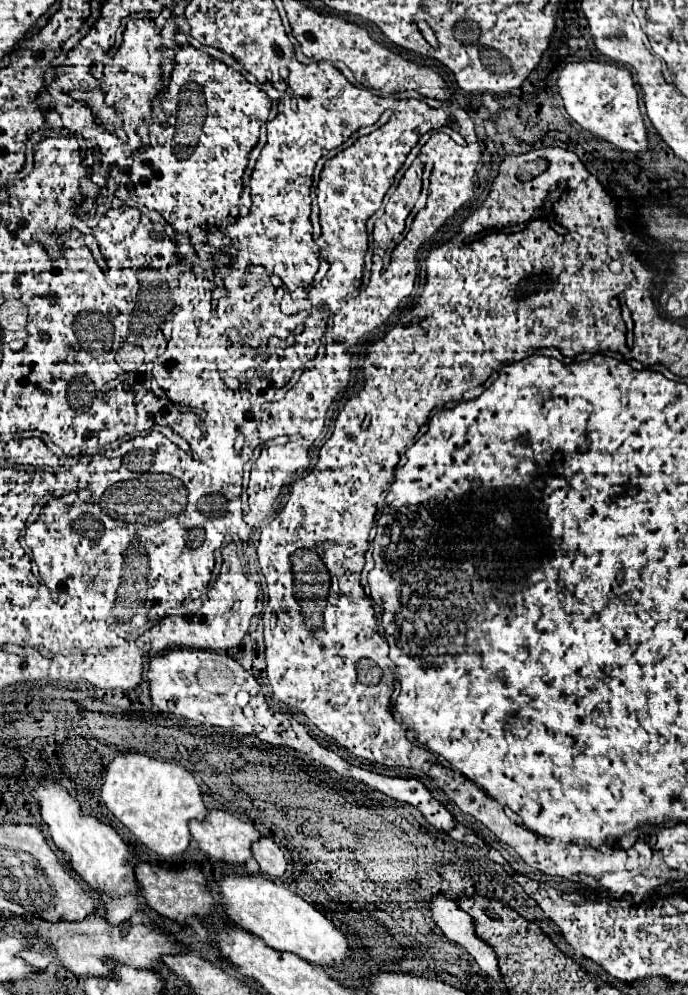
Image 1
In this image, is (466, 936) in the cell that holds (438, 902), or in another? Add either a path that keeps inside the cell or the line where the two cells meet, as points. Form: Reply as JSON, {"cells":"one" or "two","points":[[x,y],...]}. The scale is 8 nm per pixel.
{"cells":"one","points":[[450,921]]}

